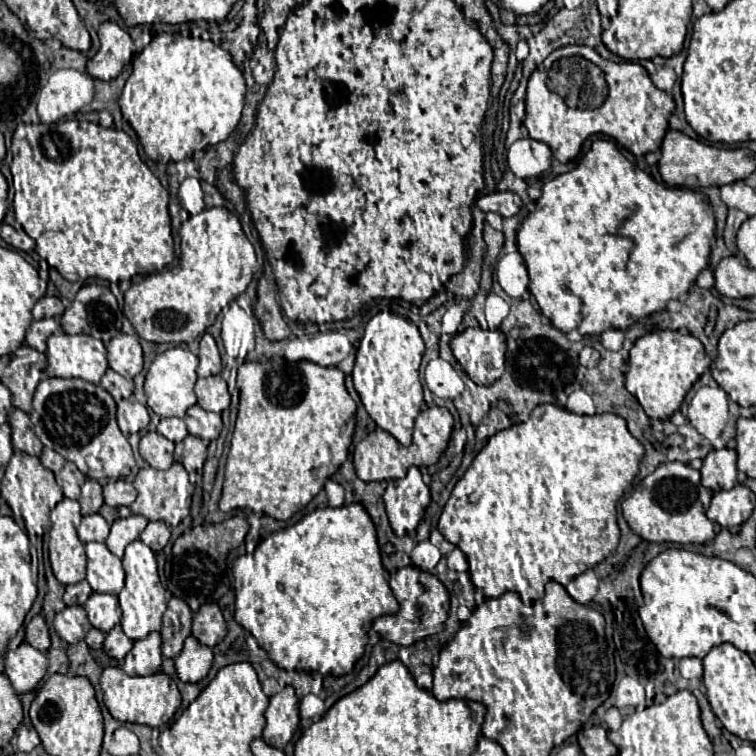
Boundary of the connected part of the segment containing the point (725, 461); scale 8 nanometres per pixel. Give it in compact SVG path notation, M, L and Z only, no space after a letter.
M730 448L712 450L704 458L702 466L702 486L712 492L730 490L738 484L736 480L736 452Z

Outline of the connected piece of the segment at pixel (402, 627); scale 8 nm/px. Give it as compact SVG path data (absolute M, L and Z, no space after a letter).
M406 566L400 568L392 574L390 578L390 588L400 604L400 610L390 616L381 616L374 620L372 628L384 638L390 640L398 646L412 646L414 642L438 634L444 628L444 622L448 618L448 608L450 608L450 598L444 588L444 584L430 572L418 570L416 566Z

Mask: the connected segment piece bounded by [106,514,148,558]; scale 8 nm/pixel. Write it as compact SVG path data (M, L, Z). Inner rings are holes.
M132 514L130 518L118 518L114 520L112 528L110 528L110 536L106 538L106 546L112 554L116 554L118 558L124 556L124 548L134 542L142 530L146 528L148 520L138 516L138 514Z

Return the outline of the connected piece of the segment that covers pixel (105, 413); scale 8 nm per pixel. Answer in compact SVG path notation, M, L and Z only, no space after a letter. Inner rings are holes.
M82 378L40 380L30 418L40 442L74 462L88 478L126 478L132 472L134 456L128 438L116 424L116 402L102 386Z

